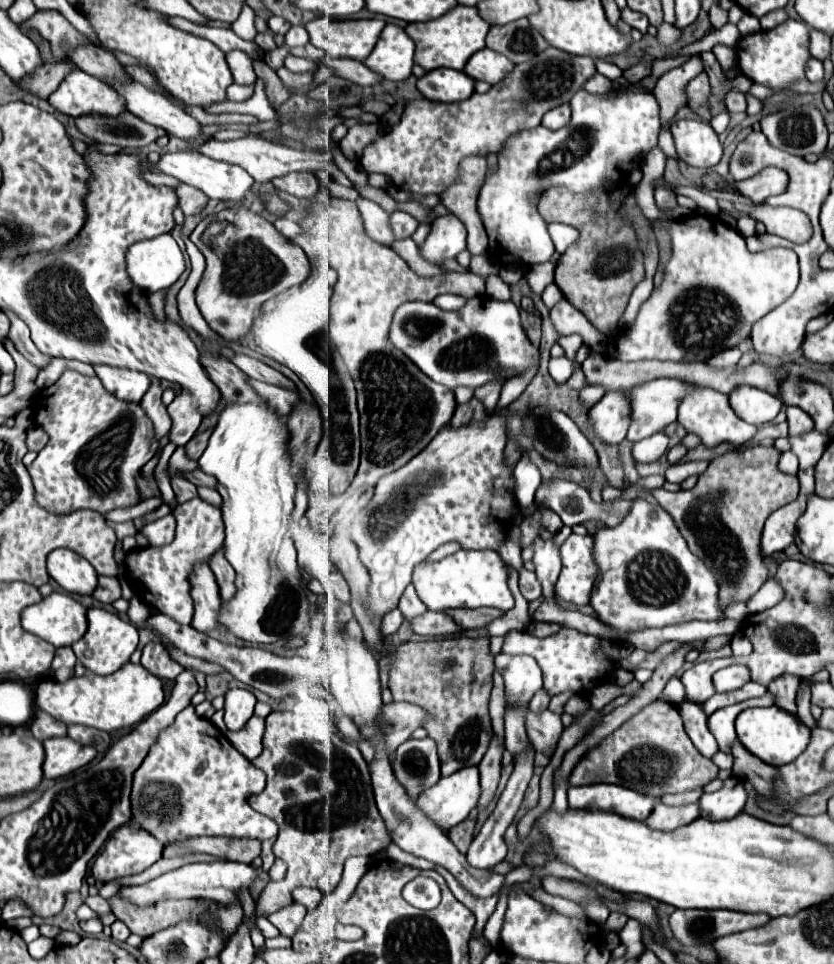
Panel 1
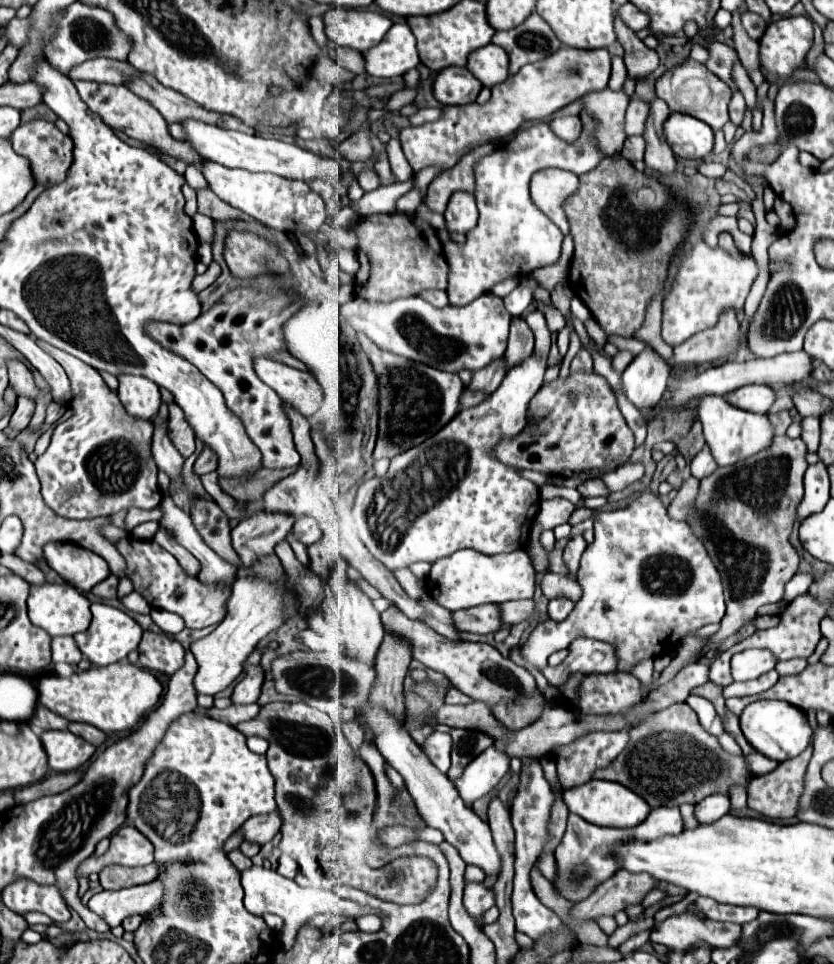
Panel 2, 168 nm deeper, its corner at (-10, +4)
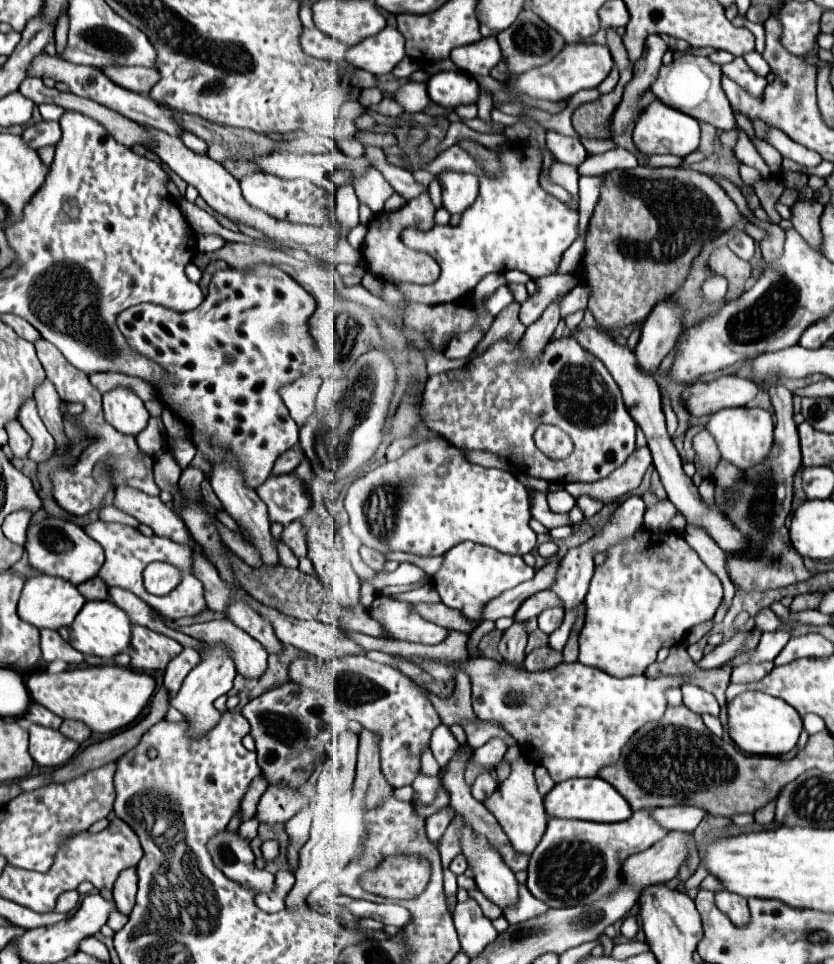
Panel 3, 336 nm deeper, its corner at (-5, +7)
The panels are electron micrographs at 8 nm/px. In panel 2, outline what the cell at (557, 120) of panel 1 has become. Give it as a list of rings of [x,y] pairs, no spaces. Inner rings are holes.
[[[559,116],[551,120],[549,128],[563,140],[563,142],[577,142],[577,136],[581,136],[581,120],[579,116]]]

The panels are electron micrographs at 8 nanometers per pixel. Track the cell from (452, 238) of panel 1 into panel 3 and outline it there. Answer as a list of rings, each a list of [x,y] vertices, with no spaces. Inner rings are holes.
[[[440,173],[442,185],[442,207],[450,215],[462,215],[478,197],[478,179],[476,175],[464,173]]]

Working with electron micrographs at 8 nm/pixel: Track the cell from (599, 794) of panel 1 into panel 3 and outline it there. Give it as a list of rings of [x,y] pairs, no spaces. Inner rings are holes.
[[[592,777],[592,779],[570,779],[560,785],[554,785],[554,789],[544,797],[544,807],[550,817],[562,817],[562,819],[584,819],[584,821],[626,821],[632,817],[630,803],[604,779]]]

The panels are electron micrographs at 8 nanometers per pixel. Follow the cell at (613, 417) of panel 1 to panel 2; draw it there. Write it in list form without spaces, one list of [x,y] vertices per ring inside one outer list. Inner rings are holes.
[[[647,346],[623,372],[625,394],[643,414],[661,402],[669,384],[667,370],[671,372],[665,358],[661,358],[655,348]]]

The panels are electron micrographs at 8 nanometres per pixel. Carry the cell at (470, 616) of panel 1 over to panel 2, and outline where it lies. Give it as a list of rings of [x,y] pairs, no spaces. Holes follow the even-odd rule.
[[[515,600],[515,602],[503,602],[501,604],[501,620],[507,626],[519,624],[523,620],[529,620],[529,616],[535,610],[535,600]]]

